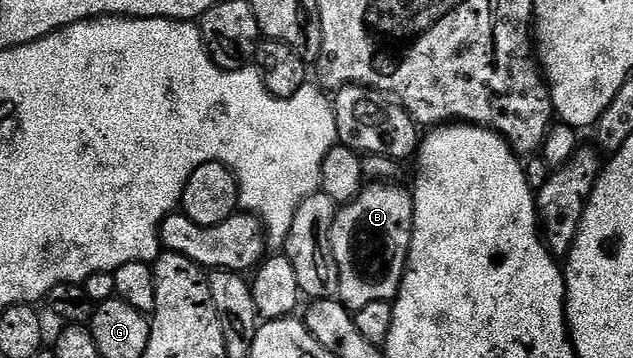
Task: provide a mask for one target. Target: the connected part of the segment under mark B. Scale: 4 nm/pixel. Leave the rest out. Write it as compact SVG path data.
M370 182L360 195L338 209L332 226L332 254L338 267L338 295L351 310L368 302L393 301L402 285L414 233L414 198L394 182Z

